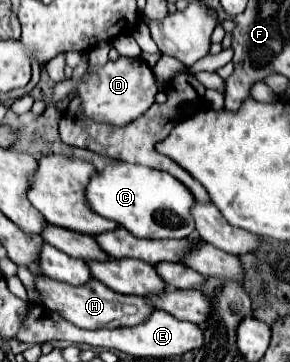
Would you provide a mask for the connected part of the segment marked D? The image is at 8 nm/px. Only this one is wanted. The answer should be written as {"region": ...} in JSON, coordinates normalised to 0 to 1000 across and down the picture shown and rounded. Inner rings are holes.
{"region":[[[410,157],[397,174],[376,169],[362,185],[314,202],[307,218],[272,235],[266,262],[286,273],[286,312],[300,323],[410,351],[500,312],[534,285],[541,251],[548,246],[534,235],[534,207],[486,157]]]}

